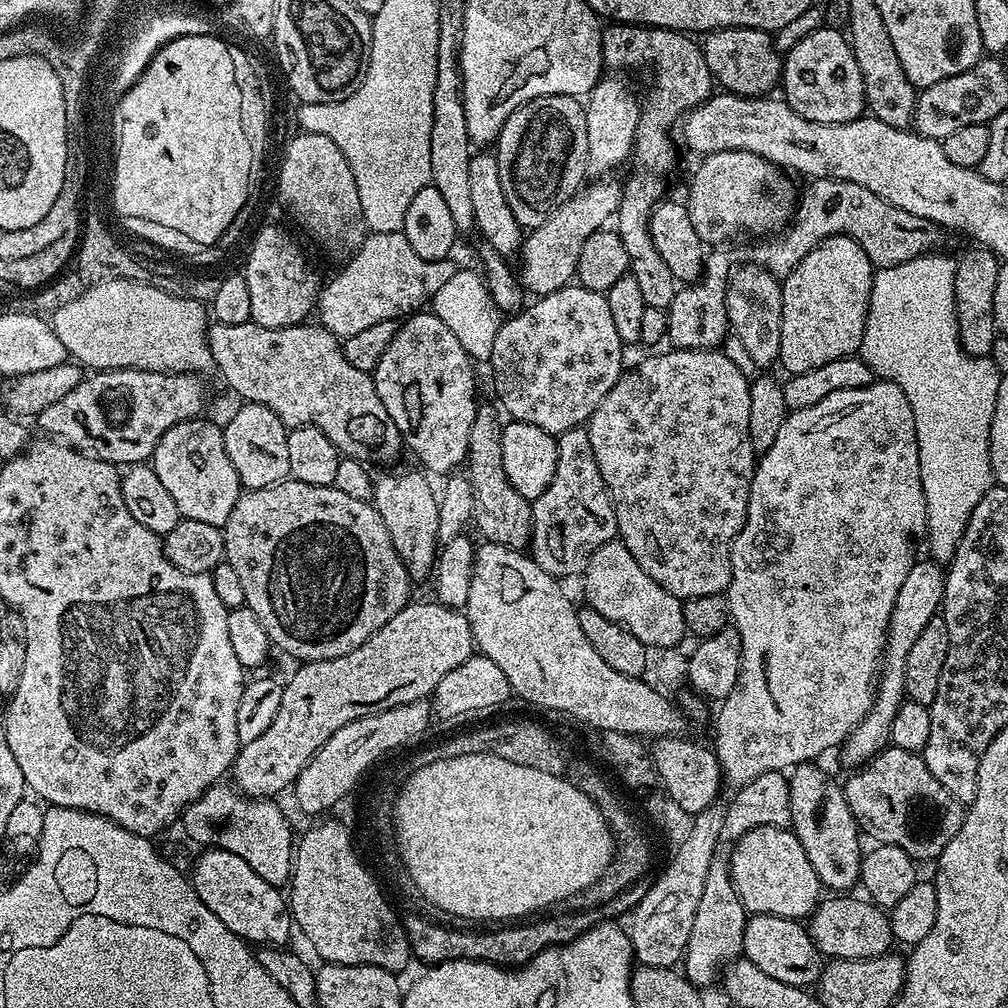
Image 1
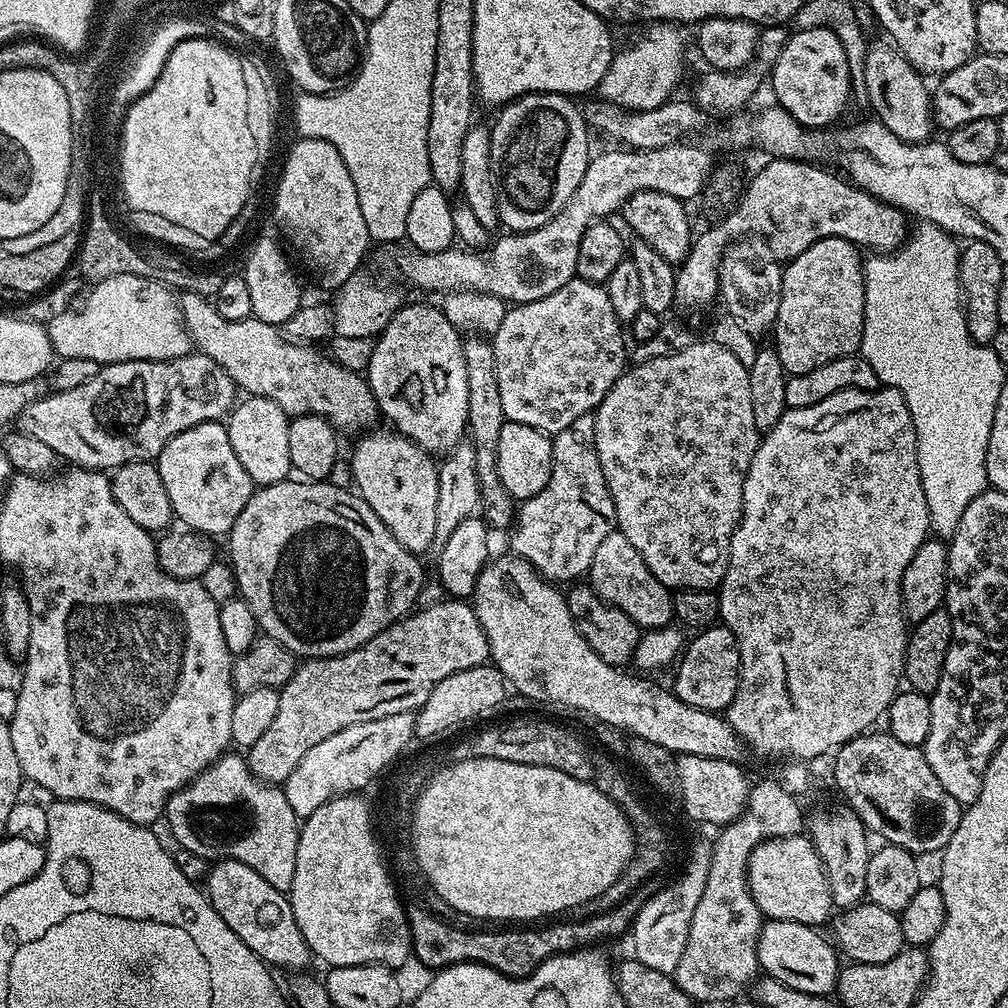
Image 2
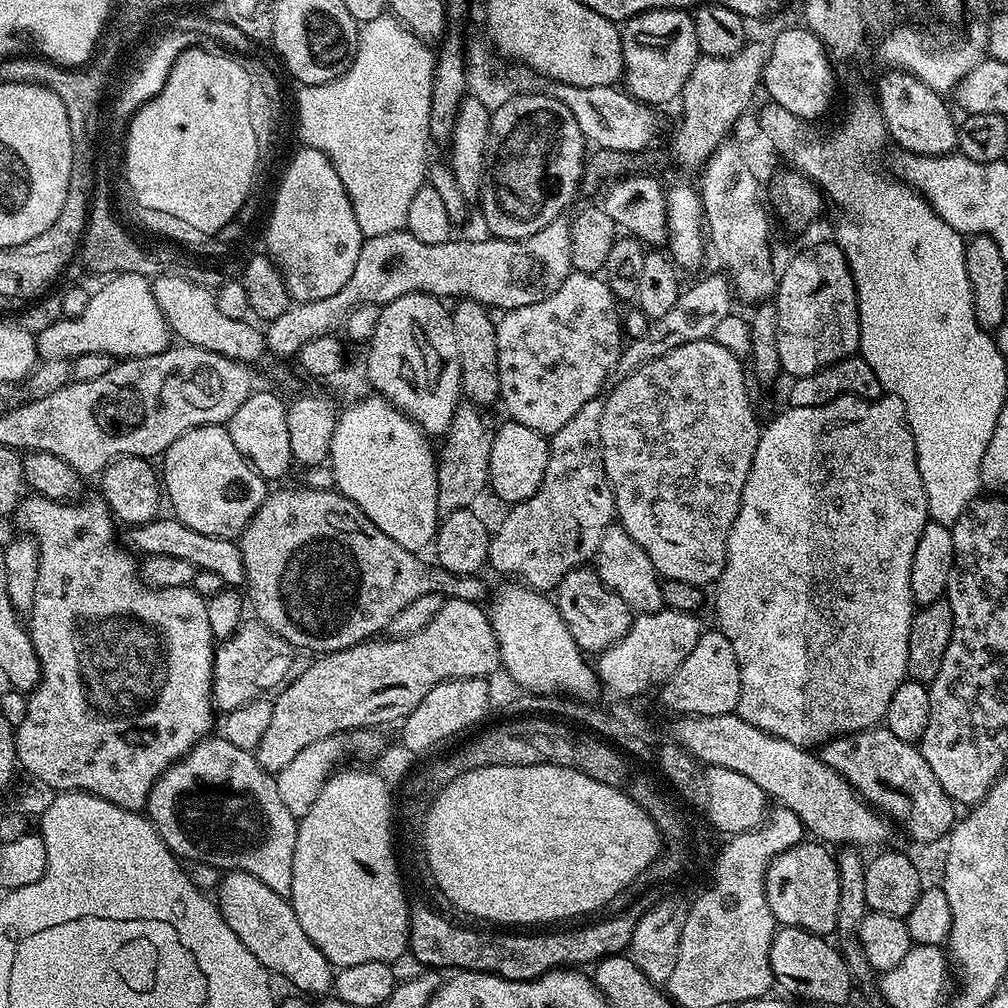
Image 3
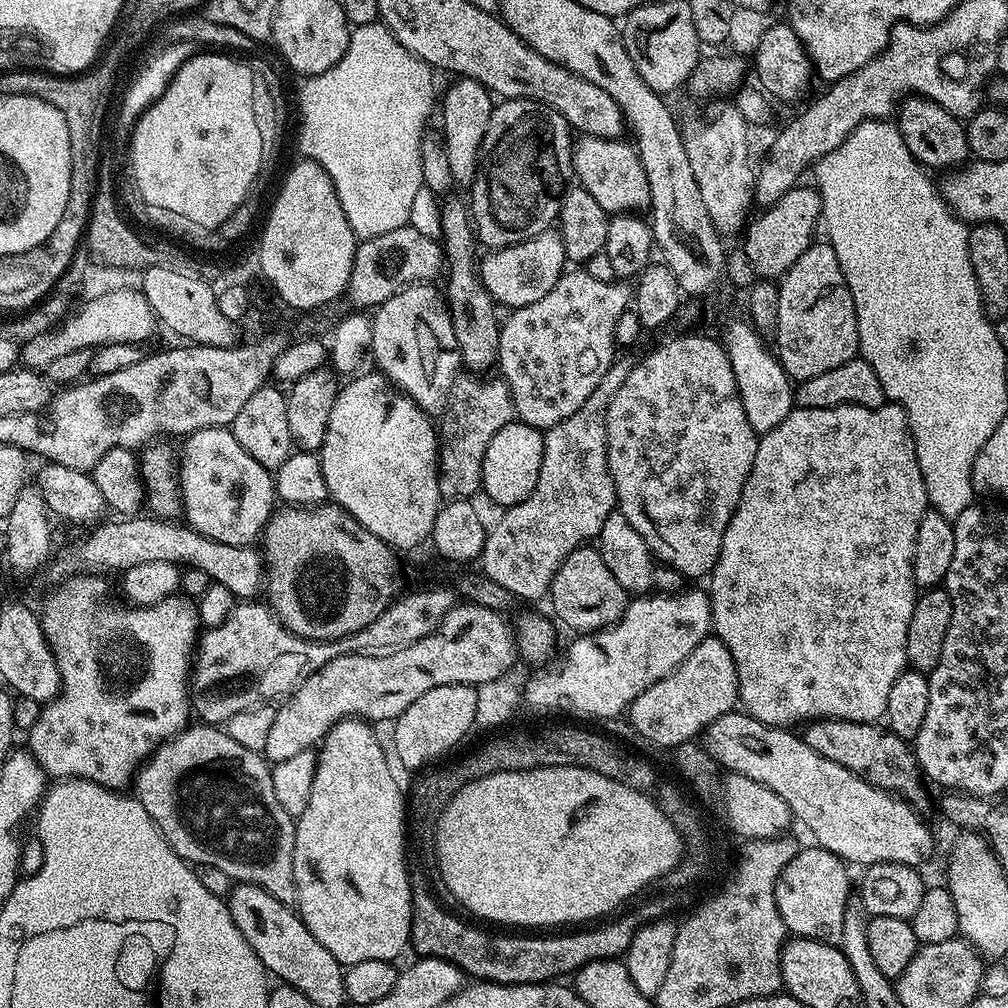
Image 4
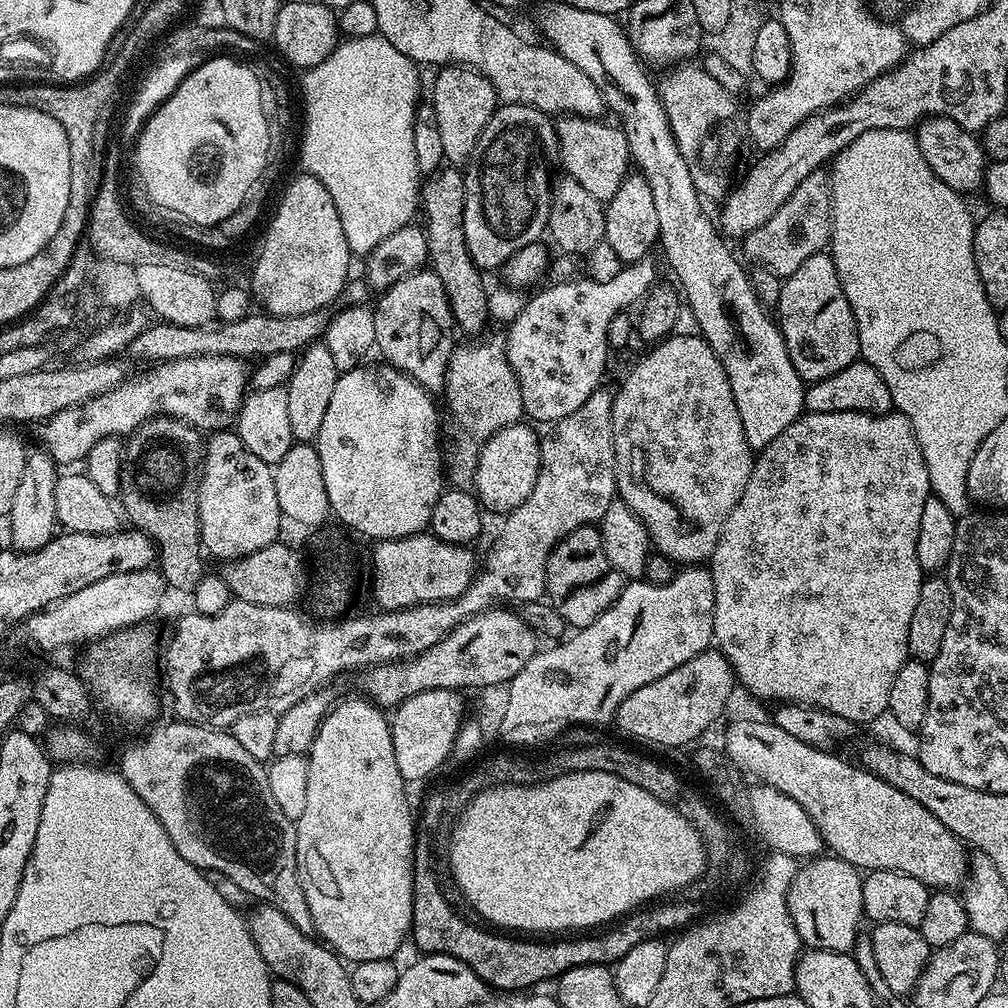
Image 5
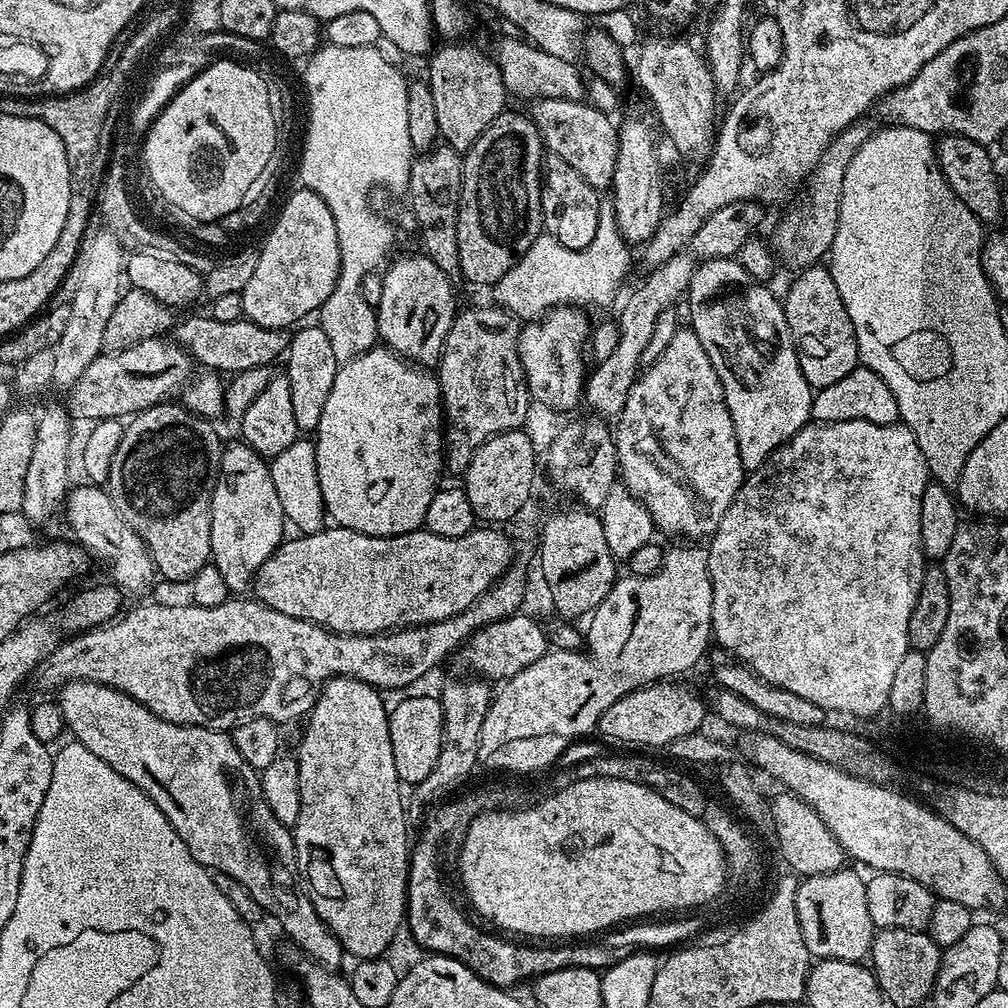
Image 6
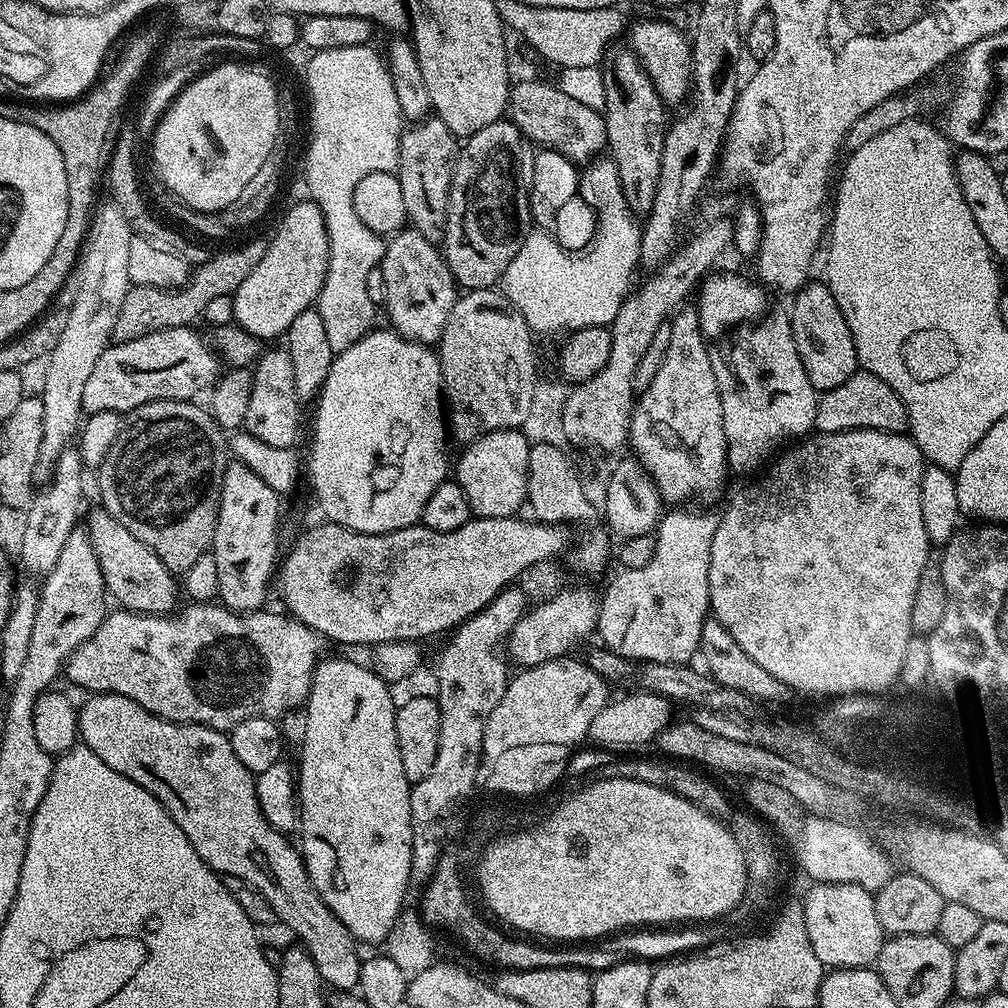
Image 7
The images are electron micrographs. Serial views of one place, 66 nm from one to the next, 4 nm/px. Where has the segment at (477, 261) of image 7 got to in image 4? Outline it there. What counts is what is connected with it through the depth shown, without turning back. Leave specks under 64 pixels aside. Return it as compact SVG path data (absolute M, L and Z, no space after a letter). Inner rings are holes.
M501 99L499 103L493 107L490 114L490 126L486 126L486 134L482 138L482 146L480 147L480 161L476 167L476 177L470 186L472 192L472 200L470 196L470 215L472 217L472 226L476 234L477 241L481 245L485 244L485 249L495 250L505 248L511 244L522 242L526 238L534 238L534 234L539 232L547 232L557 223L560 215L560 199L564 197L566 189L569 187L569 178L573 175L572 166L572 149L574 143L574 129L568 125L566 118L562 118L562 114L558 114L558 110L554 110L545 104L539 104L536 100L506 100Z

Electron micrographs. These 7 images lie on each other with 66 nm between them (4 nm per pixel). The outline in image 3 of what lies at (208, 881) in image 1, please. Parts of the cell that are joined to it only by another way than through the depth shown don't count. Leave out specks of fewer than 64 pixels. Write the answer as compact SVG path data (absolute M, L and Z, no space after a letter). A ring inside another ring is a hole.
M235 870L221 879L218 895L218 907L226 926L238 934L242 946L246 946L246 950L250 950L250 954L254 954L254 958L258 958L273 977L289 980L297 993L309 997L320 998L333 991L334 965L324 957L322 950L318 950L318 946L314 946L314 942L310 942L310 938L306 938L306 930L302 930L298 914L294 914L285 897L270 890L270 886L254 878L254 874Z

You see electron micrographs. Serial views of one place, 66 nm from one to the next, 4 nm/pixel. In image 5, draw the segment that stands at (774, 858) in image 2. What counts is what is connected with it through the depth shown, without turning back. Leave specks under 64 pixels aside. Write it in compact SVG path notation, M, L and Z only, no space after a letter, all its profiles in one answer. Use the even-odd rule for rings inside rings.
M821 854L796 869L788 890L788 913L800 935L801 945L818 950L851 953L856 937L861 935L860 920L864 916L862 906L862 872L841 856Z

